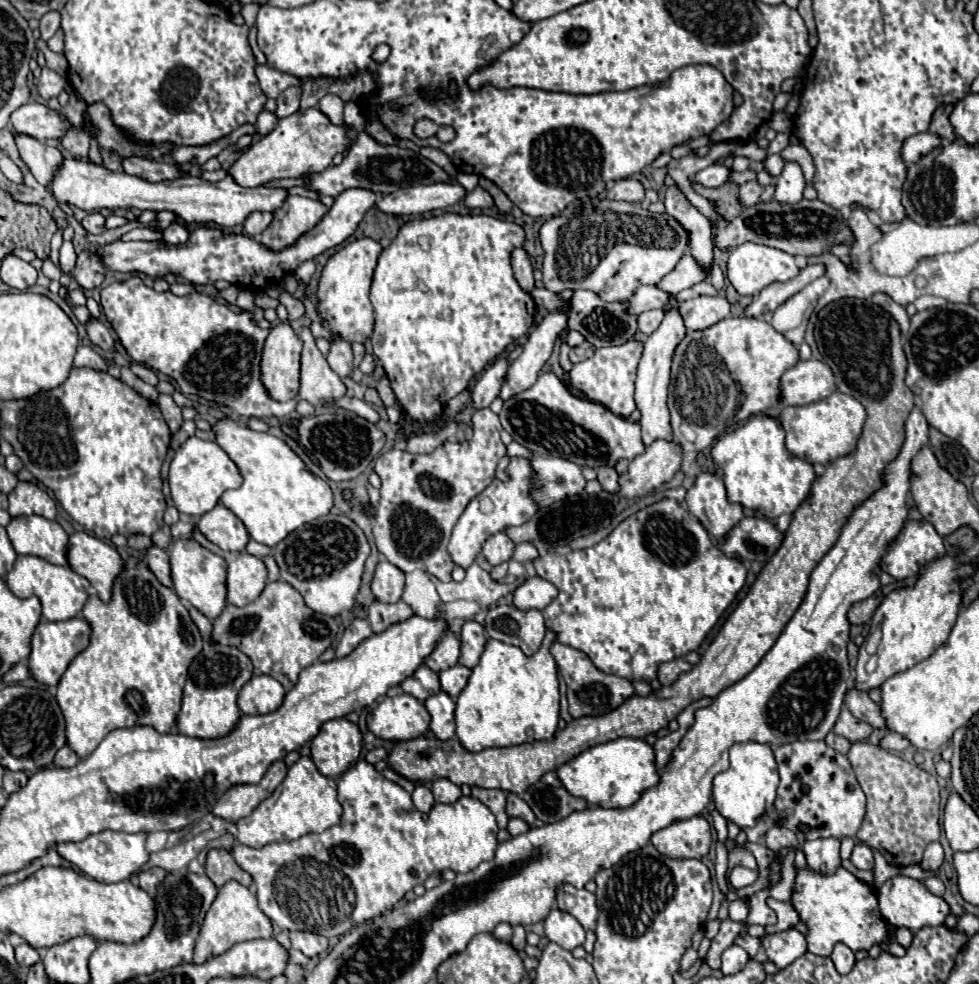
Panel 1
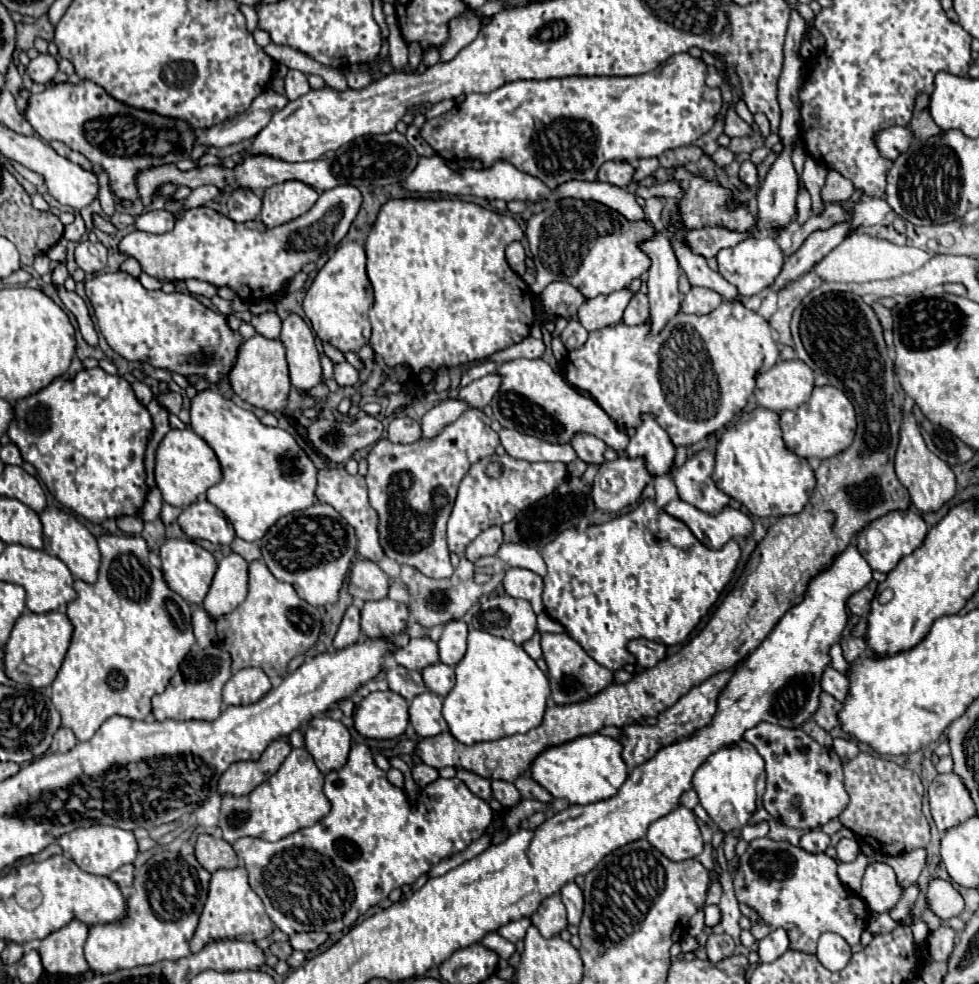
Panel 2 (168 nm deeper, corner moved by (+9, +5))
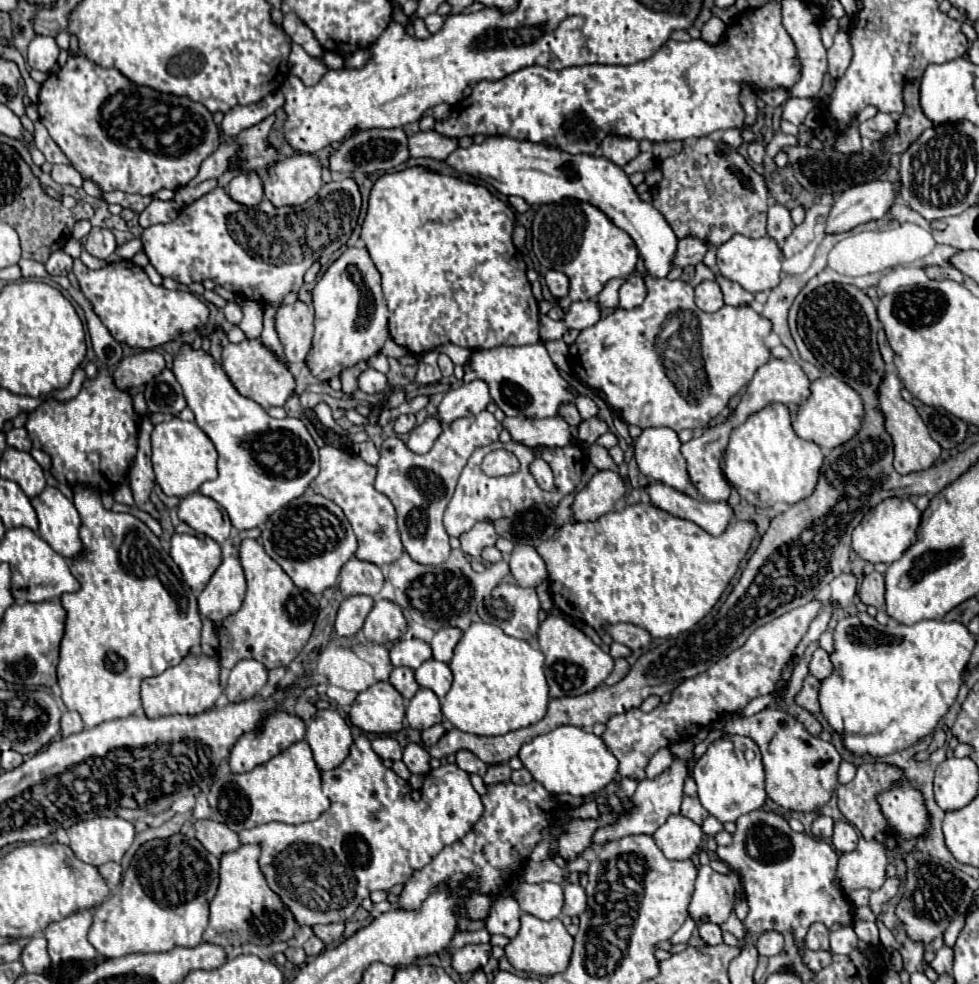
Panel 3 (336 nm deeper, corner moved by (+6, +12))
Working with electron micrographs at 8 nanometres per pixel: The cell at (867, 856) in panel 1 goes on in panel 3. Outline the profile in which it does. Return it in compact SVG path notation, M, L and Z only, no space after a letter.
M836 821L834 823L834 835L832 835L832 845L836 847L838 853L844 851L854 851L854 847L858 845L858 831L852 823L848 821Z

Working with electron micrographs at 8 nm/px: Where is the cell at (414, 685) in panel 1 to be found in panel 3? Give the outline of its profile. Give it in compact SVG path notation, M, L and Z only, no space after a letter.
M394 667L390 673L390 683L404 697L404 701L410 701L416 695L416 691L420 689L414 679L414 671L408 667Z

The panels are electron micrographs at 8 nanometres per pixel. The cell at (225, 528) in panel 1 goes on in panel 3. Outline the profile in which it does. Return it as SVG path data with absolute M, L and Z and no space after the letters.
M198 491L186 495L180 501L178 517L180 521L188 523L194 531L204 533L218 543L226 541L232 533L232 523L228 517L224 517L218 503Z

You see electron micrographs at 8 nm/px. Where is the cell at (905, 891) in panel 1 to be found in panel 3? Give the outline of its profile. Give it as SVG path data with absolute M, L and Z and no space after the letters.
M884 833L876 834L872 841L860 837L858 847L850 853L840 853L836 877L842 891L848 895L854 889L880 889L886 879L888 855L884 849Z

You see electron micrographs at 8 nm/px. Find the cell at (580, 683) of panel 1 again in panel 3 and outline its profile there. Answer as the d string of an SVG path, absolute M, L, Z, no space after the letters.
M552 607L548 617L540 623L538 629L538 647L544 653L544 675L550 687L550 697L576 697L596 689L610 675L614 659L604 653L592 639L588 639L580 629L570 625L562 613Z

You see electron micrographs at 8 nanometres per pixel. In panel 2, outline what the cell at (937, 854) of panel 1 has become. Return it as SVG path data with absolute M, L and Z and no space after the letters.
M919 848L901 856L893 856L893 858L885 858L885 862L895 870L897 874L897 882L901 888L911 886L913 882L917 882L919 874L923 872L925 864L927 864L927 850Z

